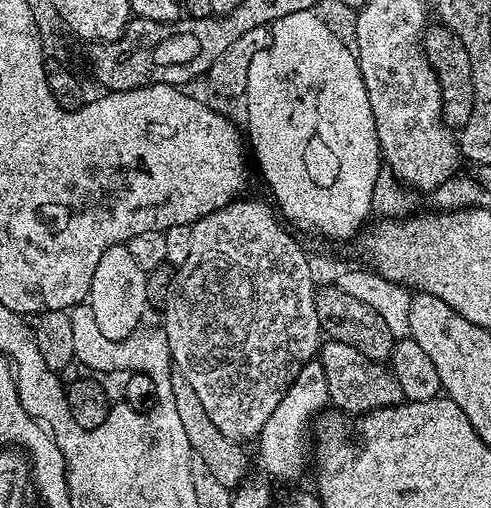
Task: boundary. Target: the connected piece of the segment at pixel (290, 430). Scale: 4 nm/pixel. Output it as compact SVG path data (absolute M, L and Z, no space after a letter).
M313 361L305 365L298 377L288 387L288 392L278 401L278 409L270 413L270 421L260 430L258 446L260 446L260 467L268 475L273 475L276 479L296 479L304 471L304 458L310 455L310 424L329 406L328 382L326 373L318 361Z

